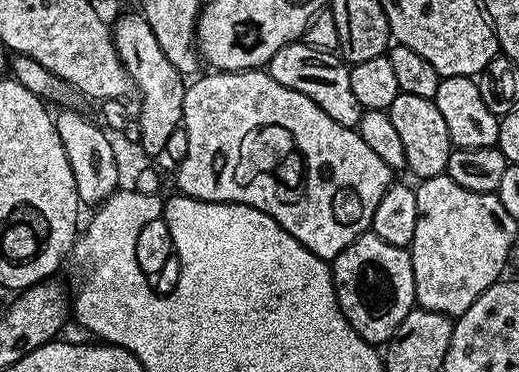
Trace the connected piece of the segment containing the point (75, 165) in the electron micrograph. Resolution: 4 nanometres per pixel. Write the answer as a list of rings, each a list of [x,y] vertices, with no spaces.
[[[61,110],[65,112],[56,113],[55,123],[59,142],[63,142],[63,150],[67,150],[67,158],[71,162],[71,174],[75,174],[75,190],[77,191],[78,201],[82,205],[93,204],[100,206],[105,203],[106,198],[118,191],[121,180],[121,172],[117,169],[117,156],[113,153],[113,144],[109,141],[110,133],[106,131],[100,123],[92,124],[81,110]]]

